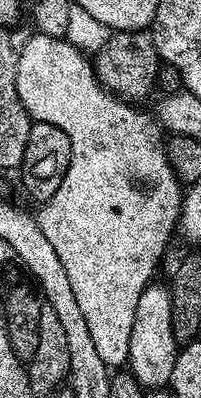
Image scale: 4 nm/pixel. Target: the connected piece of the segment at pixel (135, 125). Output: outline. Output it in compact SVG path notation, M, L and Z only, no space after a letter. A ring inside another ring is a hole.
M46 31L35 32L35 37L26 37L22 42L21 49L18 50L18 66L16 67L16 91L20 95L21 102L24 103L31 120L44 123L51 123L54 127L59 127L70 136L72 143L72 155L68 163L68 171L62 177L61 183L56 187L52 196L45 198L43 207L36 213L36 220L40 231L48 238L48 243L56 247L56 256L60 263L64 263L64 272L68 275L68 283L72 283L72 291L76 295L76 304L80 307L80 312L84 315L84 320L88 322L88 332L96 346L96 351L100 359L111 367L122 367L129 362L128 342L132 340L132 322L136 320L136 303L140 303L140 295L144 295L146 288L155 280L154 272L158 269L158 260L166 253L166 244L173 238L178 226L178 216L182 210L182 198L184 196L183 186L180 184L177 175L172 171L172 163L168 163L166 154L166 137L164 130L149 112L146 113L137 104L131 103L121 97L102 88L98 83L98 76L94 74L94 66L91 58L82 53L73 43L60 37L55 37Z

